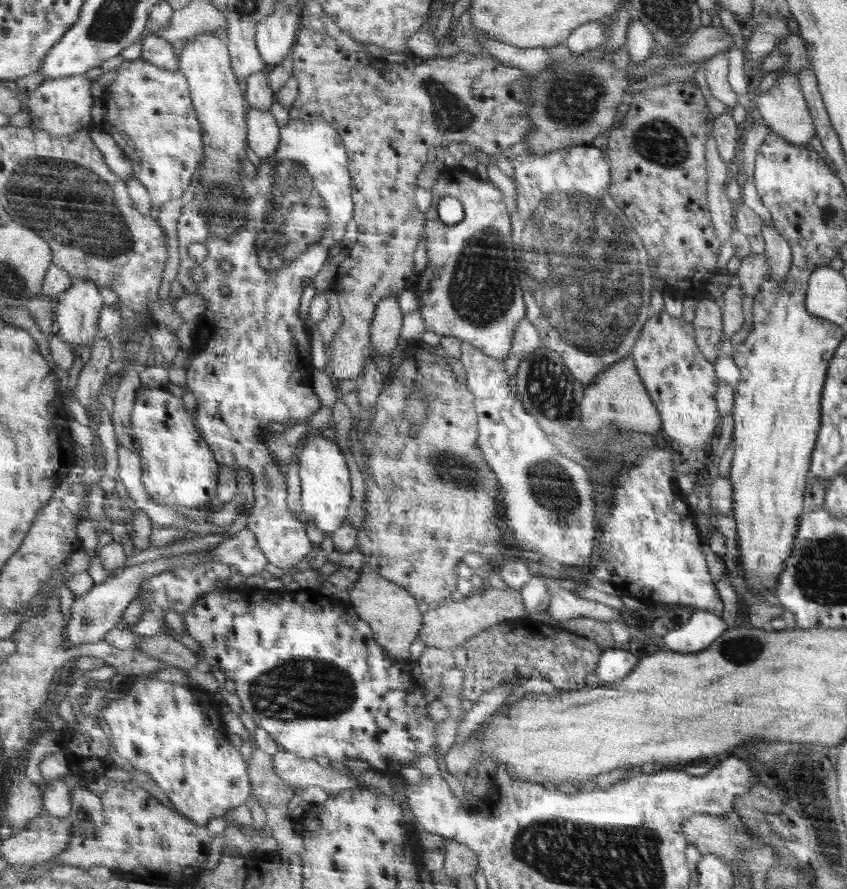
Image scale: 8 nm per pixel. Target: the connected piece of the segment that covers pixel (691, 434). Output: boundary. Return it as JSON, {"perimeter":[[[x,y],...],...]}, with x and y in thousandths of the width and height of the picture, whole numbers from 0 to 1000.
{"perimeter":[[[783,351],[778,358],[769,355],[762,362],[762,371],[757,371],[757,380],[745,396],[747,409],[752,409],[752,418],[757,418],[757,432],[766,436],[766,445],[771,454],[776,454],[776,463],[780,463],[780,486],[797,495],[792,502],[813,504],[813,508],[828,508],[828,504],[839,495],[847,481],[847,466],[842,448],[844,436],[849,436],[847,418],[842,409],[825,396],[823,385],[818,385],[818,371],[806,358],[792,358]]]}

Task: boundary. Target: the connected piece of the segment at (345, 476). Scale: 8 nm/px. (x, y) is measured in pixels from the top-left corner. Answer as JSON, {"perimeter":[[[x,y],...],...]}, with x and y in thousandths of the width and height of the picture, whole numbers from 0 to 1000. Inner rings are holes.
{"perimeter":[[[367,488],[362,493],[362,499],[355,504],[353,522],[355,522],[353,535],[355,535],[355,549],[358,549],[358,556],[355,556],[358,578],[381,601],[388,601],[388,603],[398,601],[398,596],[403,596],[410,589],[407,585],[412,580],[412,569],[417,567],[414,531],[407,513],[396,502],[396,497],[388,497],[374,488]]]}

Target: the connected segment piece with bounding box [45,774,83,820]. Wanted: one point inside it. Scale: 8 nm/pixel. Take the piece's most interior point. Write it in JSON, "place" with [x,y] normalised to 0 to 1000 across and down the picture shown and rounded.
{"place":[70,899]}

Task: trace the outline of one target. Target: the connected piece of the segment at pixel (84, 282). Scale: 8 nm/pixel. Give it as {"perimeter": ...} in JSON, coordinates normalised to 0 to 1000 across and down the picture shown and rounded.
{"perimeter":[[[91,313],[86,315],[86,322],[70,331],[65,337],[65,349],[67,349],[67,371],[65,376],[70,376],[77,385],[86,385],[93,389],[105,389],[117,380],[119,373],[119,351],[124,349],[126,340],[124,340],[124,331],[122,324],[107,315],[107,313]]]}

